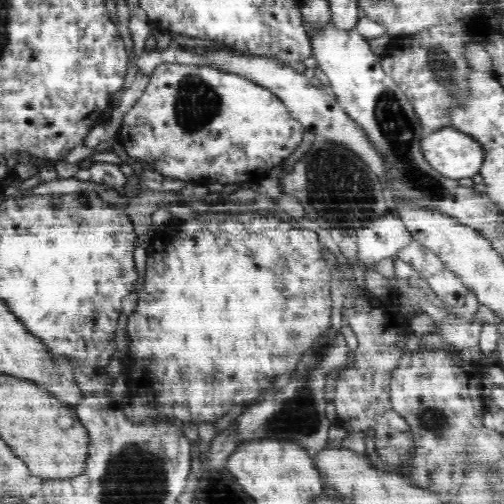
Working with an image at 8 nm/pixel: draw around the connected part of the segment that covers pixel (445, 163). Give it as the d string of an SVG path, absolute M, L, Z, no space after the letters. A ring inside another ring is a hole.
M452 126L424 136L421 148L426 162L446 178L470 178L481 170L483 149L472 137Z

